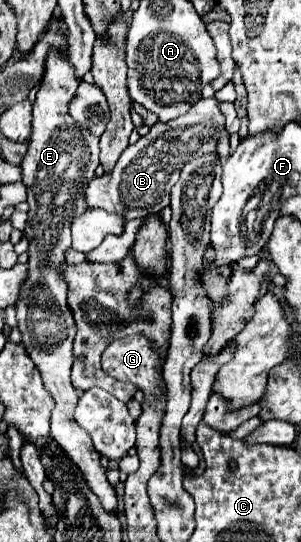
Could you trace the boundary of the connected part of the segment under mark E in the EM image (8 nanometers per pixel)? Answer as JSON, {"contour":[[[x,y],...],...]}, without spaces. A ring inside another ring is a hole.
{"contour":[[[49,50],[45,58],[45,72],[39,82],[37,100],[33,104],[33,126],[31,138],[27,142],[27,154],[21,162],[23,184],[27,186],[29,220],[25,226],[25,238],[29,242],[29,272],[25,282],[19,286],[17,298],[17,322],[23,336],[23,346],[35,366],[39,368],[47,392],[55,400],[51,412],[51,436],[57,444],[77,462],[89,488],[97,494],[105,510],[113,512],[117,508],[117,498],[113,486],[107,482],[105,470],[99,464],[99,454],[95,452],[89,434],[75,422],[73,410],[77,406],[77,392],[71,386],[71,344],[75,336],[75,322],[67,306],[67,284],[63,278],[65,252],[71,248],[71,224],[89,206],[85,202],[85,190],[95,168],[99,166],[99,136],[81,128],[67,110],[79,80],[75,78],[75,68],[63,50]]]}

